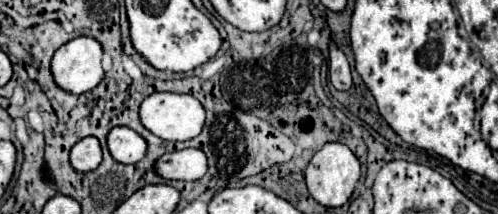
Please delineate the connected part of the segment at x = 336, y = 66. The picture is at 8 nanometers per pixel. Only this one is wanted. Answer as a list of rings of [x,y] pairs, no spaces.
[[[331,42],[331,58],[329,58],[329,78],[337,90],[351,88],[351,70],[345,54]]]

